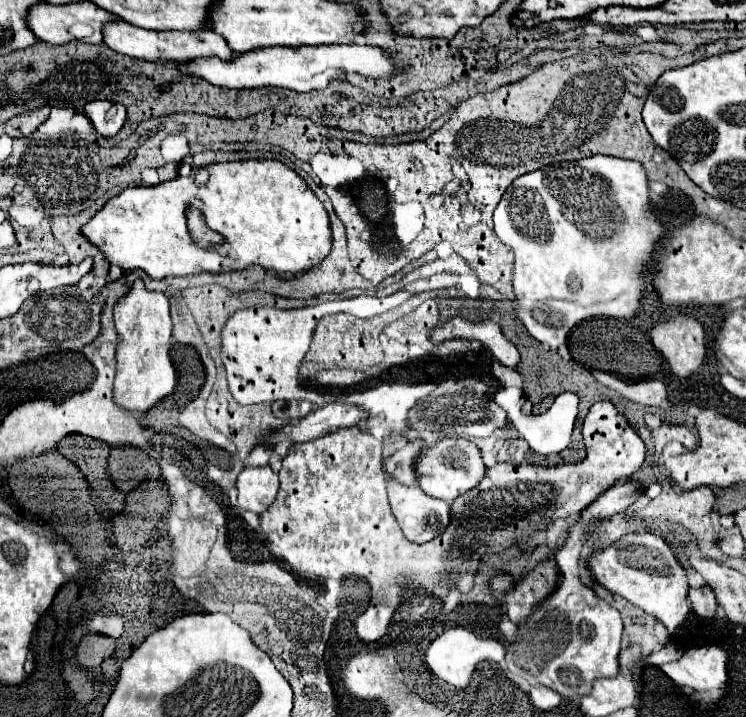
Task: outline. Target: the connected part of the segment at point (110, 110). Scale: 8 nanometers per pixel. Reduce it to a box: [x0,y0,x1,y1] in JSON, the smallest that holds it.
[84,100,126,138]

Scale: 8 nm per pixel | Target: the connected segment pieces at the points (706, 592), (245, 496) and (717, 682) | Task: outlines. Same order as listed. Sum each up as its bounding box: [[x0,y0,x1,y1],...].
[[688,586,718,618],[238,466,278,514],[662,646,728,692]]

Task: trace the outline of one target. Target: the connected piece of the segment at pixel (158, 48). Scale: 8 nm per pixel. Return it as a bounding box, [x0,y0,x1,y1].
[104,20,234,62]

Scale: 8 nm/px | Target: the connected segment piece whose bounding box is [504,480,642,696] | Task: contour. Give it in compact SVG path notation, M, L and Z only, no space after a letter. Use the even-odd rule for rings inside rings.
M624 480L602 492L594 500L594 504L580 512L580 520L570 528L566 544L556 555L564 582L552 596L540 602L540 606L516 632L516 640L508 646L504 658L508 672L524 678L530 686L548 686L558 694L574 696L584 696L586 692L590 692L596 678L612 678L618 674L622 618L616 608L600 600L588 586L580 582L580 571L585 570L581 552L586 544L584 540L590 540L590 528L596 522L624 512L640 496L640 486L636 482Z

